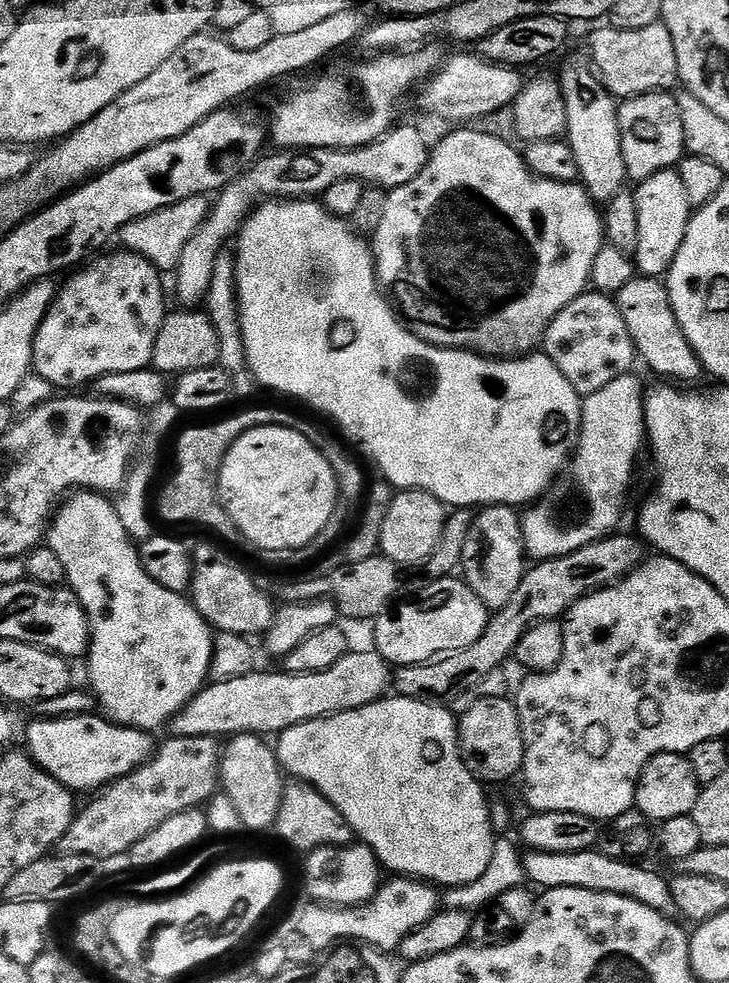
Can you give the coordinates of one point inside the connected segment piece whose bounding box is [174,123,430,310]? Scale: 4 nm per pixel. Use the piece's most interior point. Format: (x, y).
(395, 160)

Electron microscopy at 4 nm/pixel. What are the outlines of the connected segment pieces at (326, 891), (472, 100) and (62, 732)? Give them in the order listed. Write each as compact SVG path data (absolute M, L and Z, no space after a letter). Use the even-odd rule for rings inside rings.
M363 842L343 848L315 848L307 853L304 864L304 888L315 903L342 908L359 908L376 897L382 883L382 865L372 849Z
M473 54L473 56L456 56L453 58L453 60L445 59L443 63L441 63L438 71L423 85L424 93L420 96L420 104L422 107L425 108L426 111L429 112L432 116L441 116L444 120L453 120L453 125L456 126L464 126L467 125L469 122L476 122L472 120L480 120L483 118L483 116L492 116L495 114L495 112L500 112L505 109L507 109L510 105L512 105L515 100L518 98L518 94L521 92L521 90L524 89L524 85L526 83L525 77L520 77L521 73L517 71L517 69L509 68L506 64L494 64L491 60L485 60L483 56L479 54Z
M96 715L36 718L24 736L28 743L26 751L32 761L76 794L88 792L91 788L103 789L123 776L129 776L158 751L158 740L153 733L140 728L125 728L103 715Z

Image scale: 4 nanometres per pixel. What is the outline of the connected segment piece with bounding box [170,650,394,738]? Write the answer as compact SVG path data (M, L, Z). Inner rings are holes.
M375 650L369 652L349 651L330 670L314 674L293 674L283 670L262 672L255 670L244 677L209 683L203 691L177 714L170 725L173 737L231 738L233 736L271 737L323 716L358 710L385 699L394 680L394 672L387 660Z

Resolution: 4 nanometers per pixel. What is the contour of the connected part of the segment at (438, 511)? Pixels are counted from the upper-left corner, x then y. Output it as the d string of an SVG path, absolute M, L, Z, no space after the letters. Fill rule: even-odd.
M415 490L397 491L386 510L379 551L404 570L411 564L427 565L442 538L449 515L449 509L438 498L434 498L434 494Z

